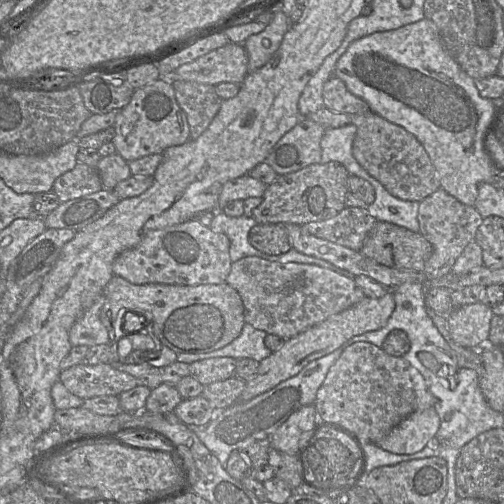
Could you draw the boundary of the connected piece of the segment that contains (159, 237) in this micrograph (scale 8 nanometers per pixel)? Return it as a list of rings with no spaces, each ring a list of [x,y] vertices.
[[[198,219],[147,232],[134,247],[122,252],[112,270],[132,284],[200,285],[221,284],[231,270],[230,240],[213,232]]]

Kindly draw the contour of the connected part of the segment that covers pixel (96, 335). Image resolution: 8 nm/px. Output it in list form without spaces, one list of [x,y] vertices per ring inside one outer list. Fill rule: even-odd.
[[[103,292],[74,323],[69,332],[69,341],[72,347],[83,345],[91,347],[110,343],[108,331],[100,319],[104,303]]]

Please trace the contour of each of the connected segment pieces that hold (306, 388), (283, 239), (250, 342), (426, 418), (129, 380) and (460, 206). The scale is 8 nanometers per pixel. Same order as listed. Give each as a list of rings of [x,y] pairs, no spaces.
[[[350,339],[333,352],[309,362],[297,375],[247,402],[235,402],[227,408],[215,409],[208,424],[203,428],[195,429],[199,440],[216,456],[225,469],[225,464],[232,451],[241,451],[256,440],[269,439],[294,412],[304,406],[314,405],[317,391],[328,370],[349,345],[351,345]]]
[[[257,223],[249,232],[249,242],[268,255],[284,254],[292,248],[283,224]]]
[[[245,322],[240,335],[226,346],[211,352],[179,354],[176,361],[190,365],[195,361],[208,358],[231,357],[234,359],[251,358],[260,362],[272,353],[264,343],[266,335],[264,330],[256,329]]]
[[[434,407],[417,411],[401,421],[377,445],[394,454],[413,454],[433,441],[440,427]]]
[[[109,363],[77,364],[62,370],[59,381],[81,399],[118,396],[138,385],[135,377],[113,368]]]
[[[441,187],[419,202],[417,219],[419,232],[433,247],[433,253],[423,269],[428,282],[441,278],[452,271],[453,265],[465,247],[475,240],[476,231],[483,220],[474,206],[459,202]]]

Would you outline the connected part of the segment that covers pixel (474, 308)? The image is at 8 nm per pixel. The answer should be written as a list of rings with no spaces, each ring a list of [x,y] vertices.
[[[481,301],[453,308],[446,316],[449,333],[463,347],[482,348],[488,342],[493,315],[491,308]]]

